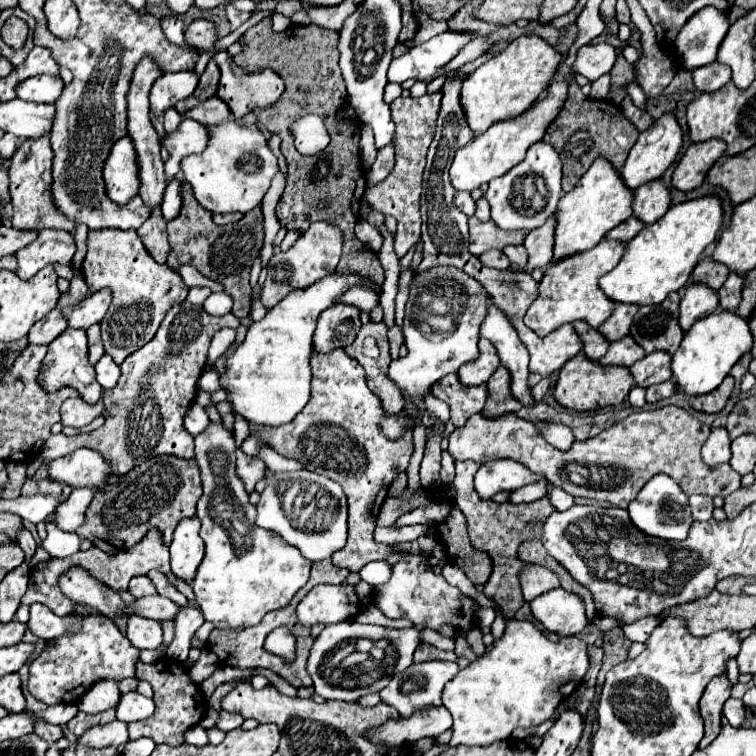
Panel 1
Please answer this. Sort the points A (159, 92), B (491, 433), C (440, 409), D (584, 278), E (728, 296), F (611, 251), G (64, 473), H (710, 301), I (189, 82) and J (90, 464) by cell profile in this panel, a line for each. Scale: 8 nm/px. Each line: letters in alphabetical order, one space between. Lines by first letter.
A I
B
C
D F
E
G J
H

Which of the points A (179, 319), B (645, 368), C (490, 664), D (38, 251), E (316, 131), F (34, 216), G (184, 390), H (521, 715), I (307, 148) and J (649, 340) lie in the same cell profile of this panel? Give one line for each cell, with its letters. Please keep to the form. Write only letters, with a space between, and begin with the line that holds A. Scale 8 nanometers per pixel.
A G
B
C H
D
E I
F
J

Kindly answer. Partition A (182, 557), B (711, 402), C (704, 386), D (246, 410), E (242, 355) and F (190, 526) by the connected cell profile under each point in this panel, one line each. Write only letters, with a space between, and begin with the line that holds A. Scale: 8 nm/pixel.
A F
B
C
D E

